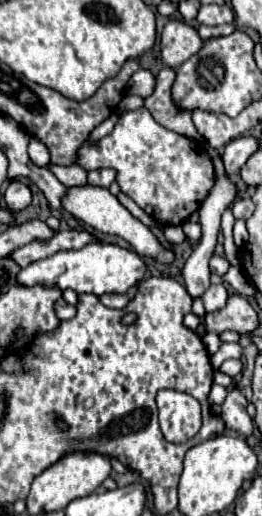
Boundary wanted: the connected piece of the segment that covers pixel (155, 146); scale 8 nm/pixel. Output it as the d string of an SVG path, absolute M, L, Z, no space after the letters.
M144 107L122 113L114 131L96 145L84 143L78 149L78 163L84 169L114 169L122 193L164 225L186 223L214 187L214 167L206 149L184 135L166 131Z

